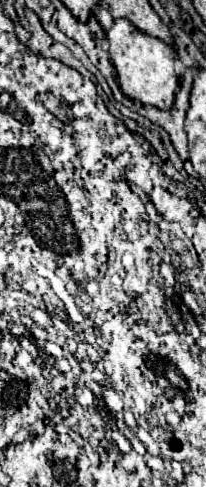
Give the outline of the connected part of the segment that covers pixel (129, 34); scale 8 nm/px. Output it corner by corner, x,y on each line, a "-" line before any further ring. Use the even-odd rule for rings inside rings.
114,19
114,25
106,31
106,37
108,53
118,71
118,83
124,95
144,105
170,109
178,89
178,77
174,73
174,49
164,41
142,33
128,19

